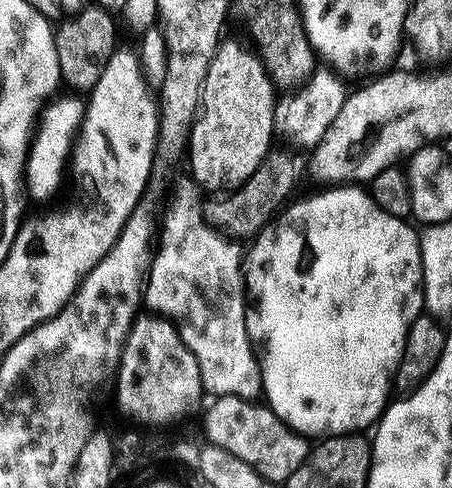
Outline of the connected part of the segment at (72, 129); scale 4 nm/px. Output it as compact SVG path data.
M59 94L57 97L51 98L42 108L36 124L34 138L26 157L26 173L24 176L24 187L31 200L33 200L32 198L52 198L57 193L58 186L62 183L62 174L65 176L68 171L68 160L74 150L78 128L82 126L86 104L77 94L66 94L70 95Z

